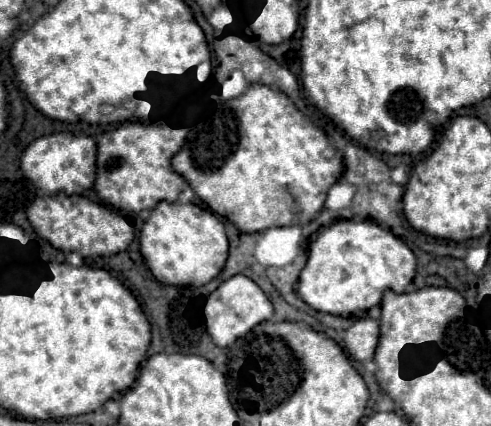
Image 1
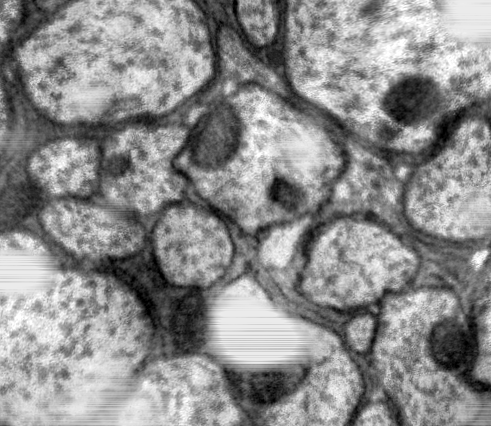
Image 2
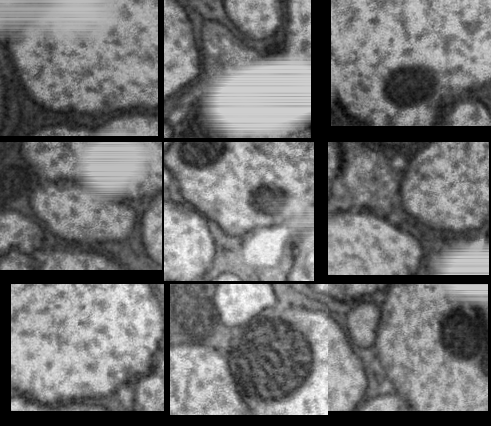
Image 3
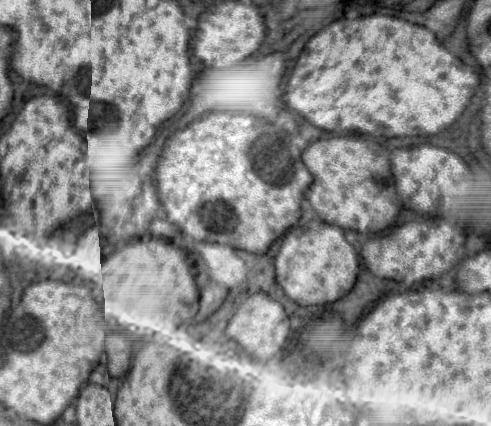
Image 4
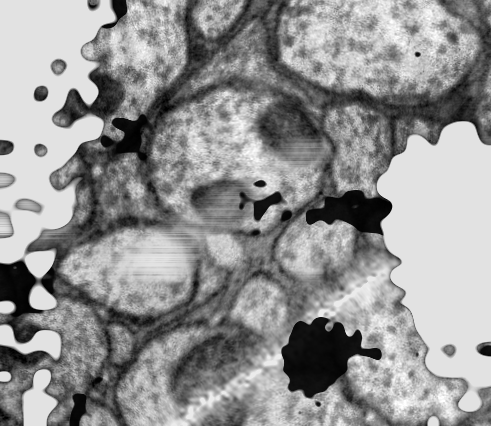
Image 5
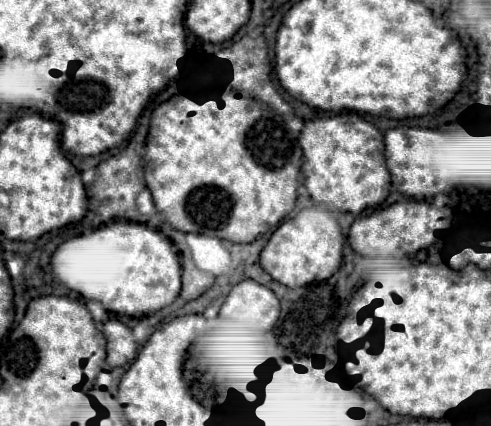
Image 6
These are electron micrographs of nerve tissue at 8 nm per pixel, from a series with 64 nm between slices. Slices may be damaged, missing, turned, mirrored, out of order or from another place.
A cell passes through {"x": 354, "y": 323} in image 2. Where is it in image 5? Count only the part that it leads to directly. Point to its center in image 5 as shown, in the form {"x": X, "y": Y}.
{"x": 121, "y": 341}

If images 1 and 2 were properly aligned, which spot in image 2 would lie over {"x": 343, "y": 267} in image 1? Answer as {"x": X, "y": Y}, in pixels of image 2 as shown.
{"x": 341, "y": 265}

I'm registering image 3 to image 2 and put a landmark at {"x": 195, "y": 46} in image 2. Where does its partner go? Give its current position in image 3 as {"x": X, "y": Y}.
{"x": 172, "y": 43}

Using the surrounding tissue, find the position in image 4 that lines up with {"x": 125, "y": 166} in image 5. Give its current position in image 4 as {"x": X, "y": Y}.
{"x": 132, "y": 182}

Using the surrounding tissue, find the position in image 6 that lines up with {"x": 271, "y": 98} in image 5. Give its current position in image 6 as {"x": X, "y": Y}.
{"x": 259, "y": 109}

